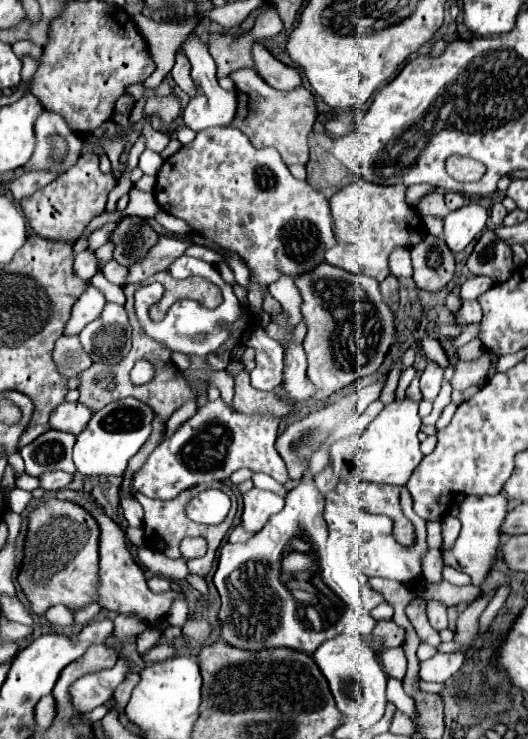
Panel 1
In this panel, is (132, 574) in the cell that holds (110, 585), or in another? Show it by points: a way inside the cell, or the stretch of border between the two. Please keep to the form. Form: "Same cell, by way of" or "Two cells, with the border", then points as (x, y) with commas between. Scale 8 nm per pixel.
Same cell, by way of (108, 584), (118, 572)

